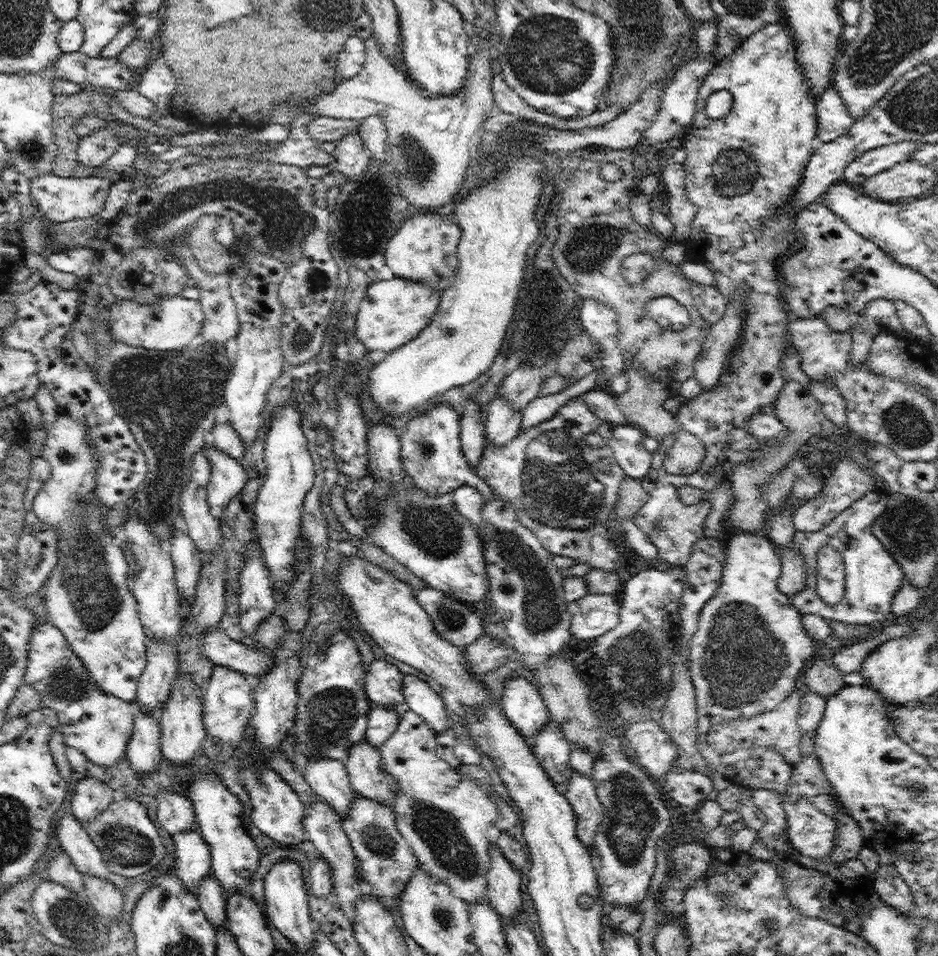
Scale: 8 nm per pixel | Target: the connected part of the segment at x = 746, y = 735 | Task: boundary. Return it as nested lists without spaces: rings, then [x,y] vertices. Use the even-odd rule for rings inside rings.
[[[794,688],[790,691],[788,699],[784,699],[776,708],[770,712],[763,712],[759,717],[752,717],[748,720],[732,720],[732,722],[712,724],[708,730],[708,743],[716,749],[716,753],[733,756],[739,754],[742,748],[751,748],[751,746],[768,746],[774,751],[780,753],[791,764],[795,765],[804,758],[800,750],[800,738],[803,733],[798,726],[798,711],[800,706],[800,690]]]

